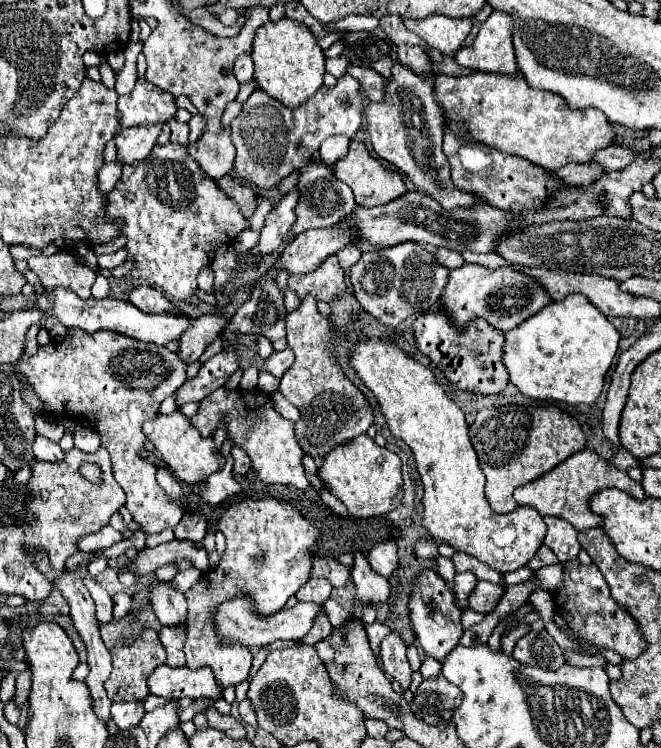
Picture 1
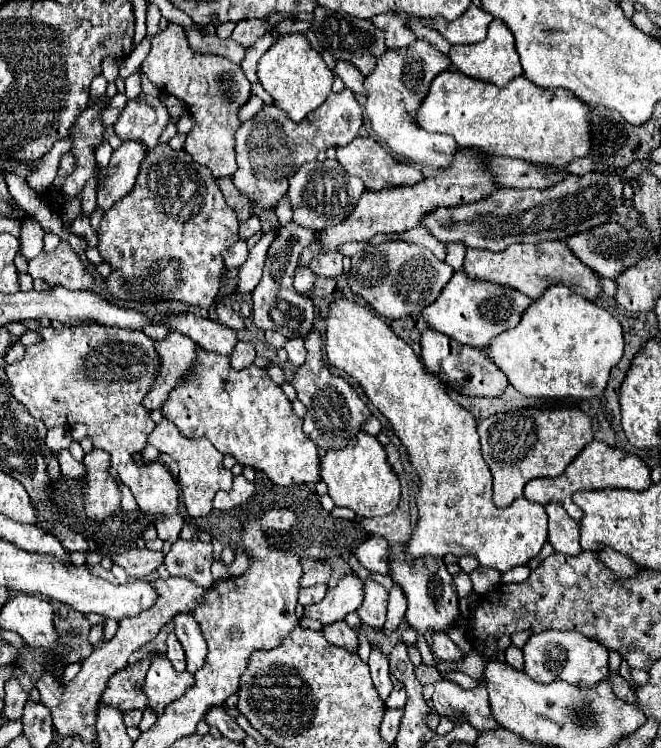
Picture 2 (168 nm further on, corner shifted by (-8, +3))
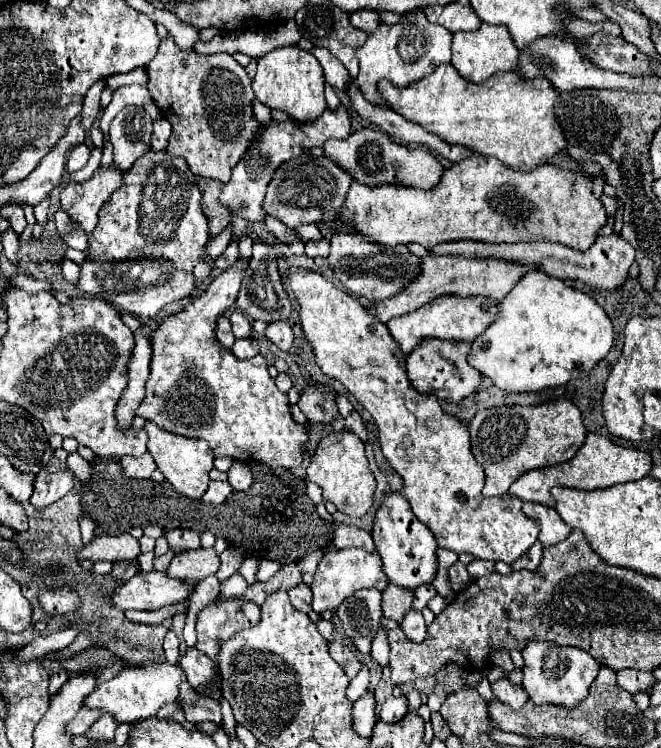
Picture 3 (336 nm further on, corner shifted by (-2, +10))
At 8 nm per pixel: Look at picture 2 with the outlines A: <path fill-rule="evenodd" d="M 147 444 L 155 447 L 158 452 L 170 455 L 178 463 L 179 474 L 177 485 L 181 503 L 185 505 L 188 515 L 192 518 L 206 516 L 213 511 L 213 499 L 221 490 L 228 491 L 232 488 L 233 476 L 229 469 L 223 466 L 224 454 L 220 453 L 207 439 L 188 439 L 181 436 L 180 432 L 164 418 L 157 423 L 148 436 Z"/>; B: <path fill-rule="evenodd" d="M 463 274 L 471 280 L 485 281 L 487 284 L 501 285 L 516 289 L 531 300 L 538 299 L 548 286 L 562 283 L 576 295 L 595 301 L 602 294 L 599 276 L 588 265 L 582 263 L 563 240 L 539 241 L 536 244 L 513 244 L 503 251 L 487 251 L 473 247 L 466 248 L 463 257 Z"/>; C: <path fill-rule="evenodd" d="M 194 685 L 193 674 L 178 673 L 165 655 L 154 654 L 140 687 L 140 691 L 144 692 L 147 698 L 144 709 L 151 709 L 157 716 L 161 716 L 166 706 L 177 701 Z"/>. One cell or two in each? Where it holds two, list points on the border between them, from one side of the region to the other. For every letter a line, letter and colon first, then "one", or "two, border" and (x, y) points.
A: one
B: one
C: one

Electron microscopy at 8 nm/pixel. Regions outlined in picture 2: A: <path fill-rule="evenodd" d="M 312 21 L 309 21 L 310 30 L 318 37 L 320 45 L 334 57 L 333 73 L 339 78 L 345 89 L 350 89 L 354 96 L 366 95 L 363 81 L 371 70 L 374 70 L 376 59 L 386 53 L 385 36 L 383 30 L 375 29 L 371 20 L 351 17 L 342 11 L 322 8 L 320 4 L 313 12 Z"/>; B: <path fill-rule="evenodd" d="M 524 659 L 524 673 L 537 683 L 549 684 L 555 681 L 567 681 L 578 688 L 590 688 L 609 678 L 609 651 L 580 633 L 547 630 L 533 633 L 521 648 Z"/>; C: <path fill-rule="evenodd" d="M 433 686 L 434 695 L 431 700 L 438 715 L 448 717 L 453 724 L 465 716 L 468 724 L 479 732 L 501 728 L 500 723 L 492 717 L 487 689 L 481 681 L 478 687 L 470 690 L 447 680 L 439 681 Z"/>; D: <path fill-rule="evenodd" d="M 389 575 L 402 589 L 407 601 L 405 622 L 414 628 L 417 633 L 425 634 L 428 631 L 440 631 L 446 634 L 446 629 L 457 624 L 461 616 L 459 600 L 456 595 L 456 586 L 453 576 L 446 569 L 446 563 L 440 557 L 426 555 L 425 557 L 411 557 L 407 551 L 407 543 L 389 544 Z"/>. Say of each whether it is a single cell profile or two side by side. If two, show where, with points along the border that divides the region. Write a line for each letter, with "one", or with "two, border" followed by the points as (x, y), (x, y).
A: two, border (335, 60), (347, 60), (365, 76)
B: one
C: one
D: one

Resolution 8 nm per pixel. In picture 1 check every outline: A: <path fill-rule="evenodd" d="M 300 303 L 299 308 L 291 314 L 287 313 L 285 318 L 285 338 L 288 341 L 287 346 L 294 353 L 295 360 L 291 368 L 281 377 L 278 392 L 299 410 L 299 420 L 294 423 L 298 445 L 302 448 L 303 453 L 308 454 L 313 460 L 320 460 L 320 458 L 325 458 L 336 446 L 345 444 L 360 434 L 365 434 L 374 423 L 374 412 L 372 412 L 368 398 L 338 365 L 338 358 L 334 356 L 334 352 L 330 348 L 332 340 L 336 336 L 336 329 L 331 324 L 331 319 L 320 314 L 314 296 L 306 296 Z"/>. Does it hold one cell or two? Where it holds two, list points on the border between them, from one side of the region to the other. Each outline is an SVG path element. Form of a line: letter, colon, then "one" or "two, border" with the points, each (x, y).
A: one

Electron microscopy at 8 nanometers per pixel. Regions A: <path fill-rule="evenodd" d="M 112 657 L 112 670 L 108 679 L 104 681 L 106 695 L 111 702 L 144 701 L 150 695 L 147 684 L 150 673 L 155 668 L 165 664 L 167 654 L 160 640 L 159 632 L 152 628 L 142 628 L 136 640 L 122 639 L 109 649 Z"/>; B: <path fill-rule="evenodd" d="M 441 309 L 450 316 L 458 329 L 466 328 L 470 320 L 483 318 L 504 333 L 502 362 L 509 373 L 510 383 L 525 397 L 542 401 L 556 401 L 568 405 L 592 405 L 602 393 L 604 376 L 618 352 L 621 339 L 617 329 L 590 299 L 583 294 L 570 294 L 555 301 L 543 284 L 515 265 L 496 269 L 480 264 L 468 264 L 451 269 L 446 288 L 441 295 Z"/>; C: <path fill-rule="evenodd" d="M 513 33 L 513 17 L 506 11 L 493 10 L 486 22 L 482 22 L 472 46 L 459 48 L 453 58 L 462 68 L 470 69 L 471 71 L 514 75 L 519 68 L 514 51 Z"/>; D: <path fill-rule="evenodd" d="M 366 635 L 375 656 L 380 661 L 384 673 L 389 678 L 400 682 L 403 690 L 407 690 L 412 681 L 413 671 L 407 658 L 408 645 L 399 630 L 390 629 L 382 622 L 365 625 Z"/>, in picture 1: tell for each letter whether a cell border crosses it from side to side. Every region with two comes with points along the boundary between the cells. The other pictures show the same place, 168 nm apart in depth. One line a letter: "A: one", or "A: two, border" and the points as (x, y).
A: one
B: two, border (555, 301), (546, 304), (504, 333)
C: one
D: two, border (393, 631), (379, 644), (378, 657)

